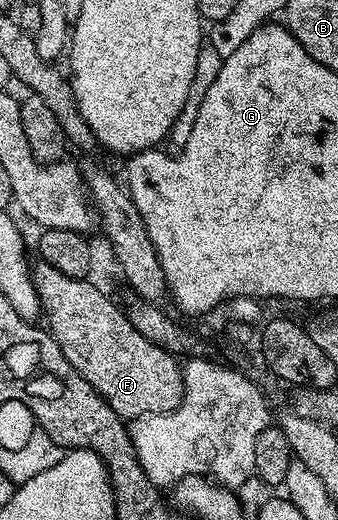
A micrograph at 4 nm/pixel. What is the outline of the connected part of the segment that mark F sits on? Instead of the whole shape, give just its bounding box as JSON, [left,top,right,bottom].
[31,262,183,416]

